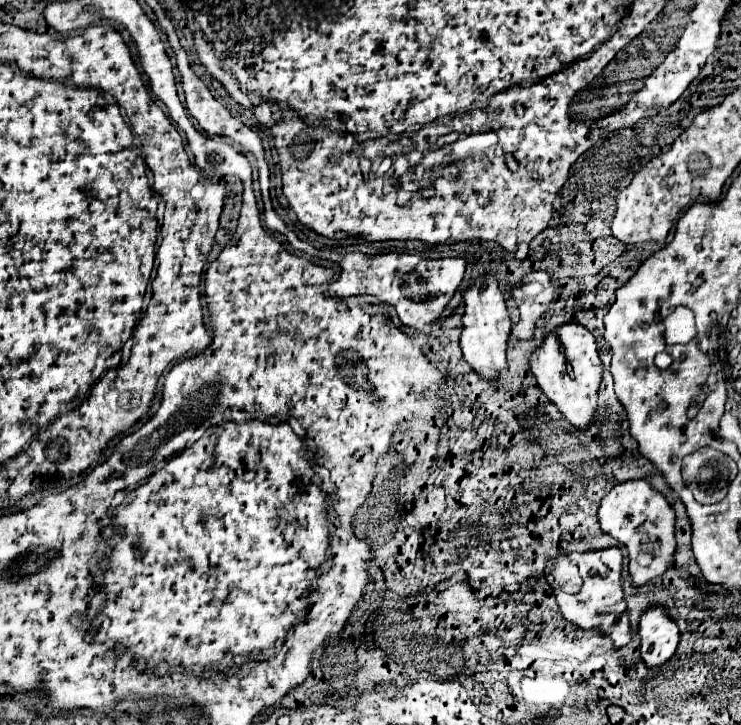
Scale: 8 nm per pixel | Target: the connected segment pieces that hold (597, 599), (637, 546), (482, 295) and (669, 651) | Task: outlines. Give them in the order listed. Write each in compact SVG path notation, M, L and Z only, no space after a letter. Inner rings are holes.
M608 547L608 549L600 549L600 551L584 551L584 553L572 553L568 559L568 567L560 569L560 565L554 567L550 571L550 581L552 581L552 589L554 595L558 599L560 611L564 615L564 619L568 619L570 623L582 627L582 629L590 629L590 627L598 627L602 633L606 633L616 647L624 647L632 641L632 633L630 633L630 617L626 611L626 601L622 595L622 587L620 587L620 571L622 571L622 553L618 547ZM574 569L578 569L578 575L582 579L582 585L578 587L578 591L568 593L568 587L564 583L564 577L574 577Z
M628 481L616 485L600 503L598 521L606 535L622 541L628 549L628 569L634 587L646 585L648 581L662 577L674 557L676 541L674 541L674 509L670 503L650 487L648 481Z
M492 275L480 277L466 293L464 293L466 313L464 313L464 325L462 325L462 353L464 359L470 363L474 373L484 377L486 381L494 383L498 381L498 375L508 369L506 363L506 343L510 337L510 317L506 311L504 295L498 289L498 283Z
M662 607L648 609L640 619L640 651L644 663L654 669L668 663L680 641L678 625Z

